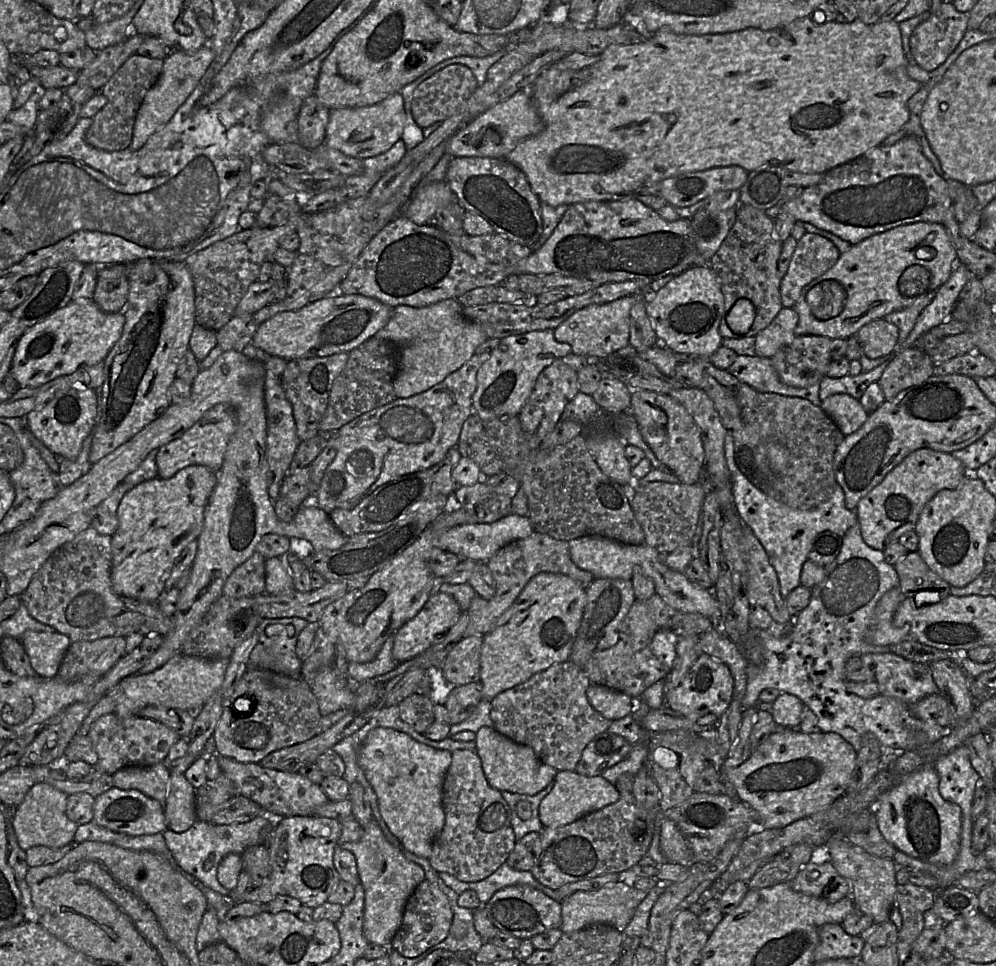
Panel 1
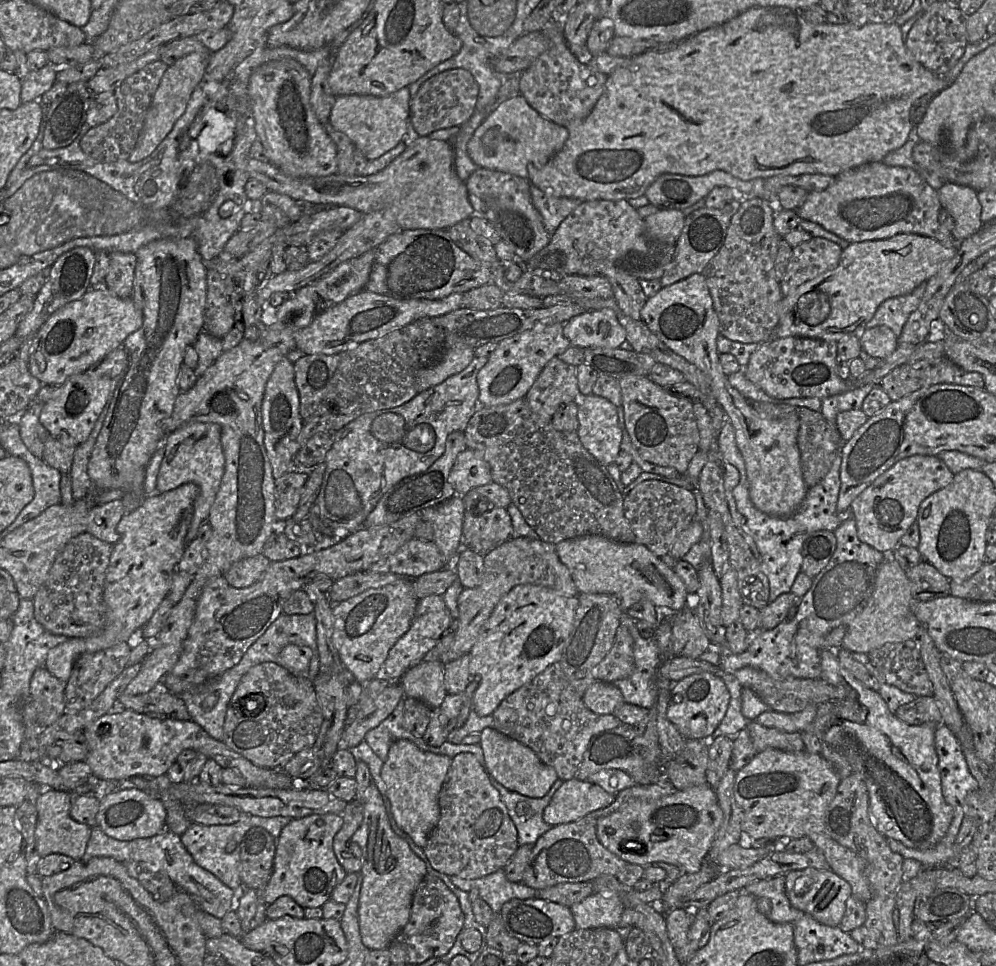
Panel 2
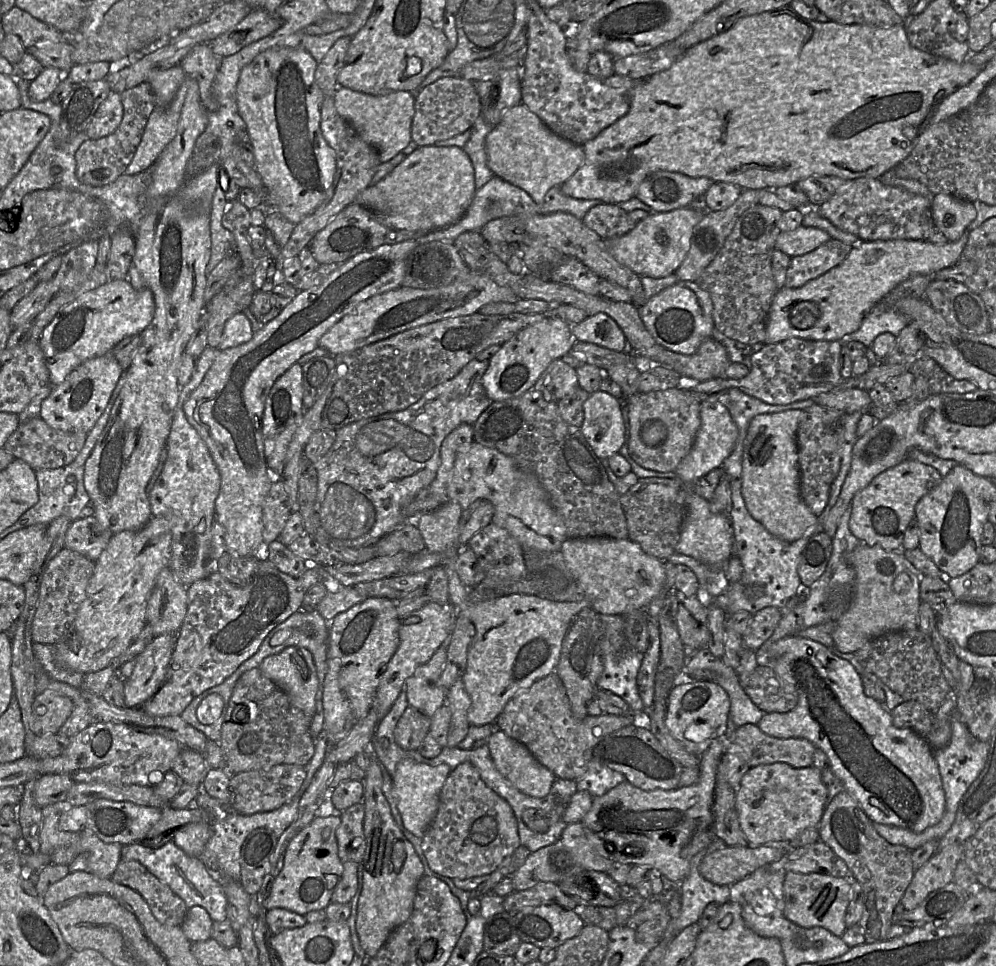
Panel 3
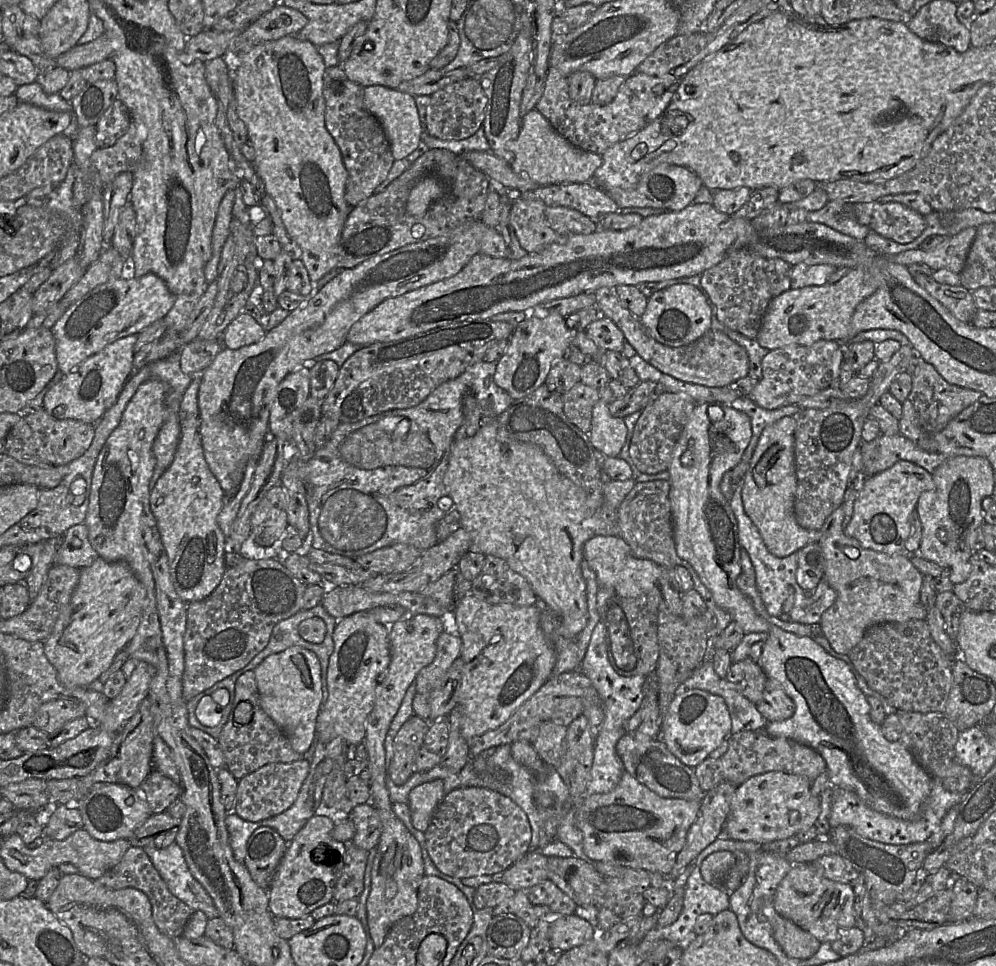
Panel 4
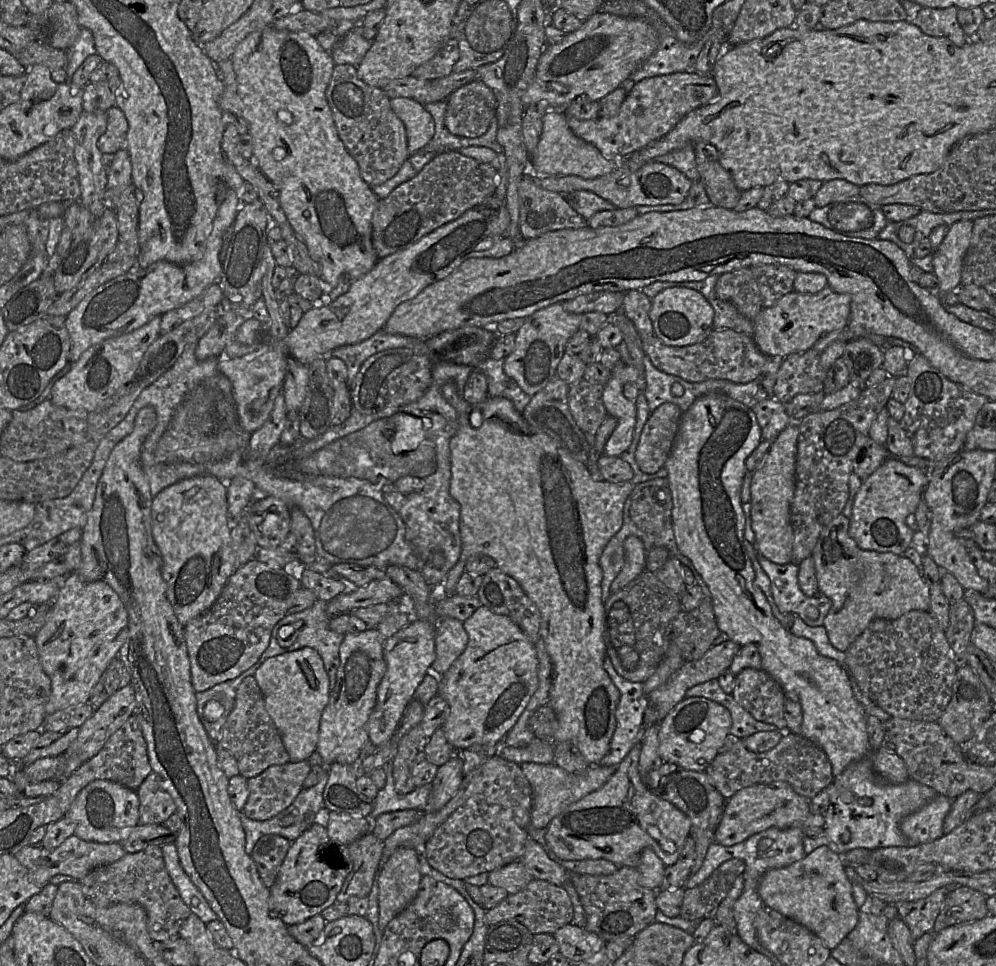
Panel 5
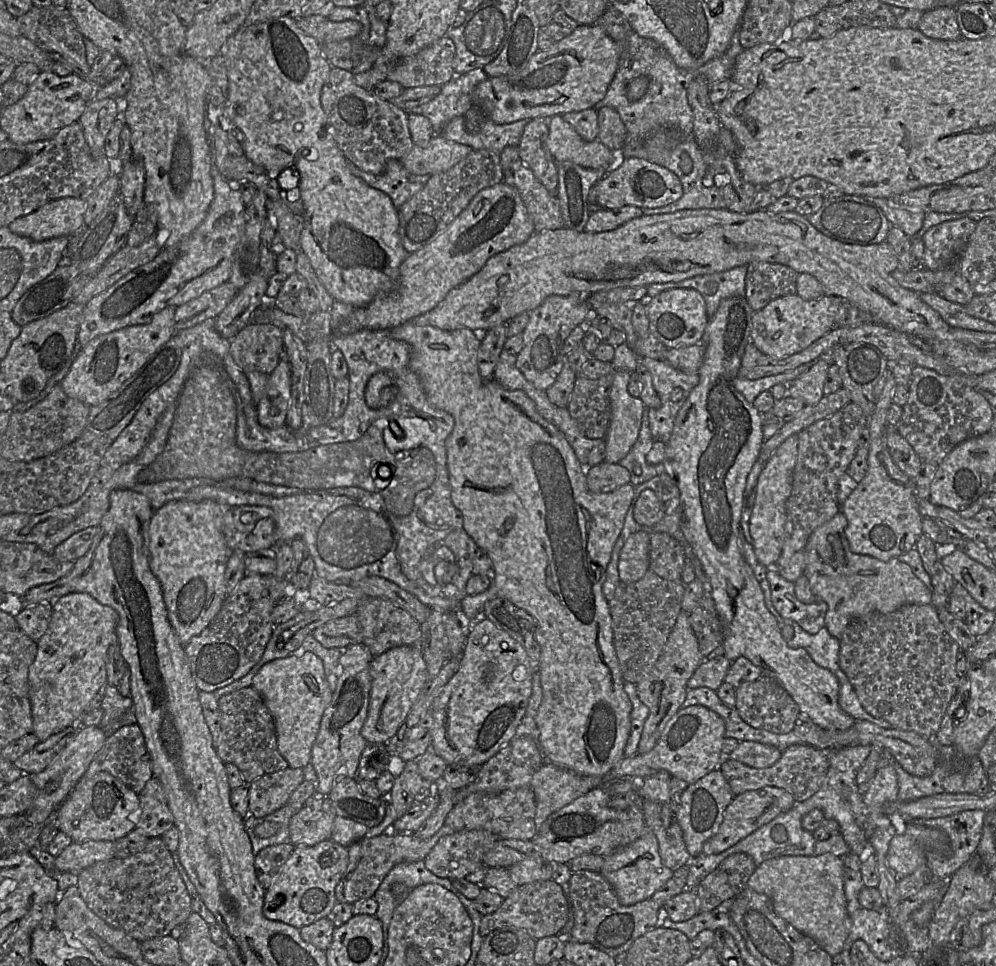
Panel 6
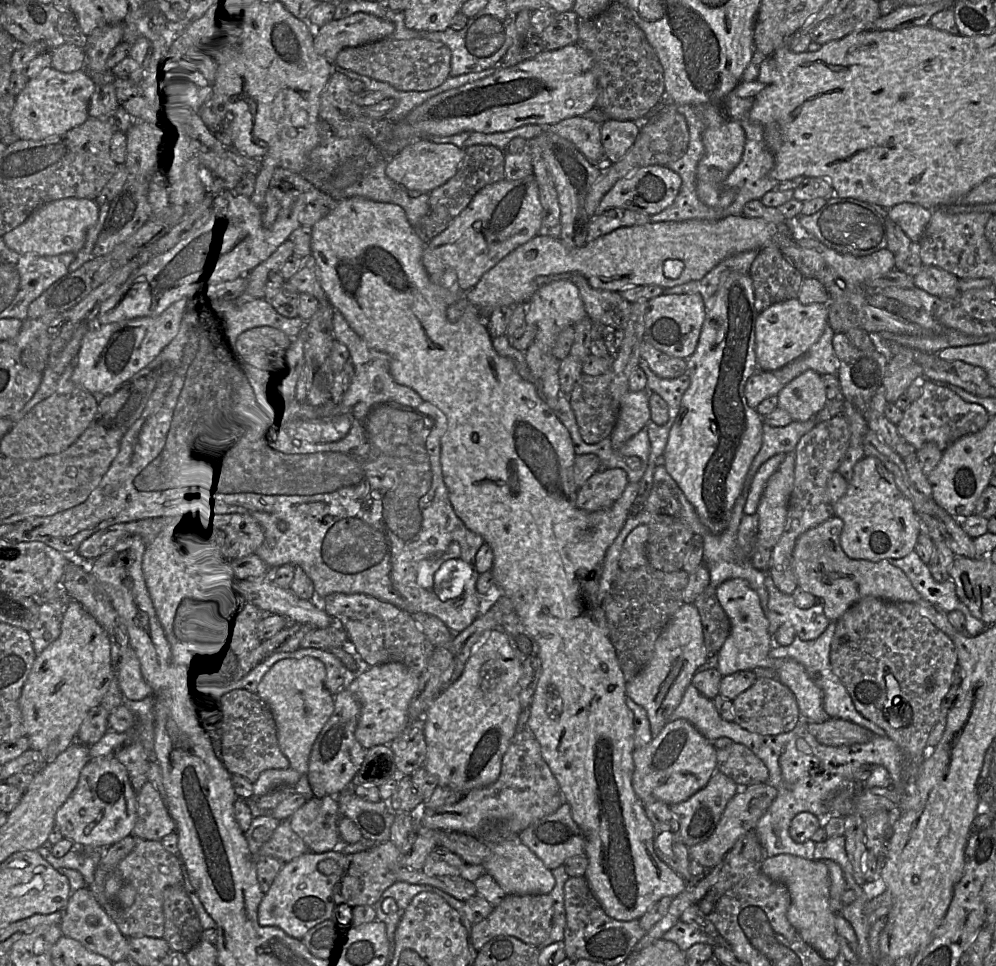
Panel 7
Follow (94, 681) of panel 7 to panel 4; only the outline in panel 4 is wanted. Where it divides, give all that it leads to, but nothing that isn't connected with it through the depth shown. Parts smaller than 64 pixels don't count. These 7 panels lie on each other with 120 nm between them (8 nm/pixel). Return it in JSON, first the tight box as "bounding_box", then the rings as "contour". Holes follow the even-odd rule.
{"bounding_box":[43,558,146,687],"contour":[[[98,558],[80,570],[78,584],[60,613],[50,636],[43,641],[45,655],[66,687],[85,687],[108,669],[114,657],[135,636],[145,606],[146,590],[123,561]]]}

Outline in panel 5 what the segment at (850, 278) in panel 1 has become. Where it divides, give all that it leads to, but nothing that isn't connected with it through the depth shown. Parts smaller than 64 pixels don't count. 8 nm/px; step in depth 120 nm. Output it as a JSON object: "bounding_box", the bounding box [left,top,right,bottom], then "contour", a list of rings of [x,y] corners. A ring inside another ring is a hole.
{"bounding_box":[753,220,973,357],"contour":[[[971,220],[952,224],[942,243],[932,253],[933,273],[939,280],[939,296],[961,286],[962,265],[970,245],[973,226]],[[826,287],[816,294],[792,291],[774,305],[763,308],[754,319],[753,340],[766,356],[786,357],[806,351],[825,334],[843,330],[850,321],[851,297]]]}

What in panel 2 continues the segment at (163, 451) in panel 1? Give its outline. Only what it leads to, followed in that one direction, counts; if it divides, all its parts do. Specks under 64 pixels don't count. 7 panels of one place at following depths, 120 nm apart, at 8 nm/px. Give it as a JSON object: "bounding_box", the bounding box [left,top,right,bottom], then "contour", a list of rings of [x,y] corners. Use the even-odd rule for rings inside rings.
{"bounding_box":[156,422,225,544],"contour":[[[190,422],[168,433],[164,440],[164,456],[156,482],[156,493],[165,493],[186,484],[194,483],[199,492],[194,501],[192,520],[186,534],[186,544],[192,541],[199,528],[207,523],[211,506],[220,487],[225,469],[221,444],[221,427],[217,423]]]}

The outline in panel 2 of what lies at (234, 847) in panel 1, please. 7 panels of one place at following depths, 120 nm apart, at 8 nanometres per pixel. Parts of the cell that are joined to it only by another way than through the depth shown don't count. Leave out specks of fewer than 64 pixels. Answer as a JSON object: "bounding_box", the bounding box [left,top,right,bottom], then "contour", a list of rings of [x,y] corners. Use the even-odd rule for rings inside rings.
{"bounding_box":[180,815,292,894],"contour":[[[243,815],[237,823],[230,825],[206,826],[192,823],[185,833],[180,836],[180,839],[196,864],[214,874],[222,883],[238,894],[244,890],[240,874],[240,854],[241,843],[245,835],[252,828],[261,827],[269,832],[275,839],[278,839],[282,829],[291,820],[292,818],[284,816],[259,817],[255,815]],[[230,841],[235,842],[235,848],[232,852],[227,852],[226,846]]]}

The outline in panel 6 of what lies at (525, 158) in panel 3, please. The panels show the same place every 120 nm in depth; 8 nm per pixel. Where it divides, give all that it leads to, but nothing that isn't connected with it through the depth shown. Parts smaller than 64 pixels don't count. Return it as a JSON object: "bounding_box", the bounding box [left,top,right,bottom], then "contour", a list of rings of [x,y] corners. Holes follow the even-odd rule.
{"bounding_box":[548,115,620,171],"contour":[[[562,115],[548,119],[548,149],[557,163],[572,162],[593,170],[609,171],[617,162],[620,154],[612,152],[599,139],[586,142],[567,123]]]}

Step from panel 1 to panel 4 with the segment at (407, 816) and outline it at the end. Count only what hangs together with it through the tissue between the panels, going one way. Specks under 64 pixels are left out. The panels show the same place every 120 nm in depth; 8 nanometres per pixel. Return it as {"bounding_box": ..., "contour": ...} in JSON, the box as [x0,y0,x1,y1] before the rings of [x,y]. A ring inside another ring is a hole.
{"bounding_box":[408,779,444,832],"contour":[[[441,779],[425,782],[414,787],[408,798],[411,822],[415,829],[425,832],[430,820],[444,798],[444,783]]]}

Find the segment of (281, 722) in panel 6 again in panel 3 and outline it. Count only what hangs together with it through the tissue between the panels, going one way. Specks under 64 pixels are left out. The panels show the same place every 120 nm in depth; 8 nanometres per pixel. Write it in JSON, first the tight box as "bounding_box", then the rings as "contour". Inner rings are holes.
{"bounding_box":[259,647,319,719],"contour":[[[288,647],[266,657],[259,668],[288,695],[296,708],[313,719],[319,680],[313,656],[308,649]]]}

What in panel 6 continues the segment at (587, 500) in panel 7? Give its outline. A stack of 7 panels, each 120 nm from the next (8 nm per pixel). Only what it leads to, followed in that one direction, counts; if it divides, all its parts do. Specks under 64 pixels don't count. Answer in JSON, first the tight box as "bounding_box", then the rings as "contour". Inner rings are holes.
{"bounding_box":[586,461,630,493],"contour":[[[605,461],[586,468],[586,483],[591,492],[608,493],[629,483],[630,473],[619,463]]]}

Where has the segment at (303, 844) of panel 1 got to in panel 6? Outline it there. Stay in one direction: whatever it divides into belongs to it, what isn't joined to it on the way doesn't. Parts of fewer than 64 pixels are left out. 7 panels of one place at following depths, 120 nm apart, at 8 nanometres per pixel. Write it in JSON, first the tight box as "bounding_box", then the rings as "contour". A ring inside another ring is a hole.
{"bounding_box":[262,843,347,929],"contour":[[[335,843],[334,848],[339,851],[339,860],[336,861],[330,854],[321,854],[322,850],[332,846],[318,847],[319,844],[294,848],[289,858],[280,867],[265,891],[262,911],[267,919],[281,921],[300,929],[326,917],[337,903],[335,888],[347,868],[347,847]],[[319,858],[320,860],[331,858],[333,863],[327,868],[321,867]]]}

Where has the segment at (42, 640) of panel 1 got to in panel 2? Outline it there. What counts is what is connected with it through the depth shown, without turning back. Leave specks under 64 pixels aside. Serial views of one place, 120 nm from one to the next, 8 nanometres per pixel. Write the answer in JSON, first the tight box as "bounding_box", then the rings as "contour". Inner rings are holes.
{"bounding_box":[43,639,84,683],"contour":[[[67,639],[48,652],[43,668],[59,681],[66,683],[71,676],[75,661],[84,652],[84,639]]]}

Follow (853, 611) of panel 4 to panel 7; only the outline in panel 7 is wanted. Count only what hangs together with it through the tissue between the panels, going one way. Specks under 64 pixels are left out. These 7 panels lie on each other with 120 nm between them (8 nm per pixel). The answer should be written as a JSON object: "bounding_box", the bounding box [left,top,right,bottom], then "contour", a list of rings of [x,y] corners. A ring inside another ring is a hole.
{"bounding_box":[792,515,921,622],"contour":[[[834,515],[807,530],[797,539],[792,556],[798,586],[821,601],[824,613],[831,622],[837,622],[850,607],[865,597],[891,602],[917,603],[921,600],[905,573],[889,560],[872,562],[849,558],[840,544],[843,526],[842,519]]]}

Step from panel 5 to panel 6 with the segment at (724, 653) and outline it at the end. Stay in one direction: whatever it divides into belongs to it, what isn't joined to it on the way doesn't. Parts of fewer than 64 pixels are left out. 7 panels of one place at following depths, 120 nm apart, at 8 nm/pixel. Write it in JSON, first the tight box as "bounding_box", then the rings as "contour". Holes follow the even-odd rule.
{"bounding_box":[687,655,731,691],"contour":[[[725,655],[703,659],[688,680],[687,689],[707,687],[716,691],[724,682],[731,663]]]}

